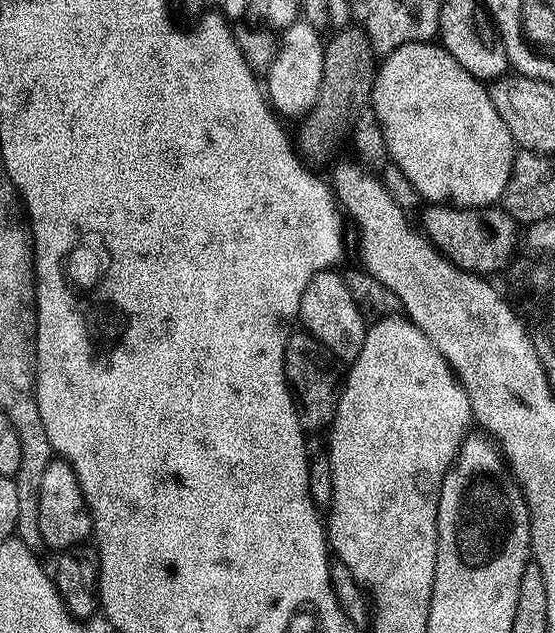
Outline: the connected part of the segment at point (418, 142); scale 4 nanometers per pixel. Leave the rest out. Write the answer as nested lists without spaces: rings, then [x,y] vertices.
[[[434,41],[407,42],[393,53],[386,55],[378,63],[375,71],[375,83],[371,89],[369,106],[375,111],[377,120],[385,132],[385,144],[390,161],[398,164],[401,172],[405,172],[405,176],[409,176],[409,180],[413,180],[413,188],[417,188],[420,199],[431,204],[464,206],[470,210],[494,207],[502,199],[505,184],[509,184],[509,172],[513,168],[513,160],[517,153],[515,141],[509,128],[505,128],[505,120],[501,120],[501,116],[497,116],[497,108],[493,108],[490,89],[469,72],[465,72],[465,68],[461,68],[461,64],[457,64],[457,60],[453,60],[453,56],[449,56],[449,52],[442,44],[436,44]]]

